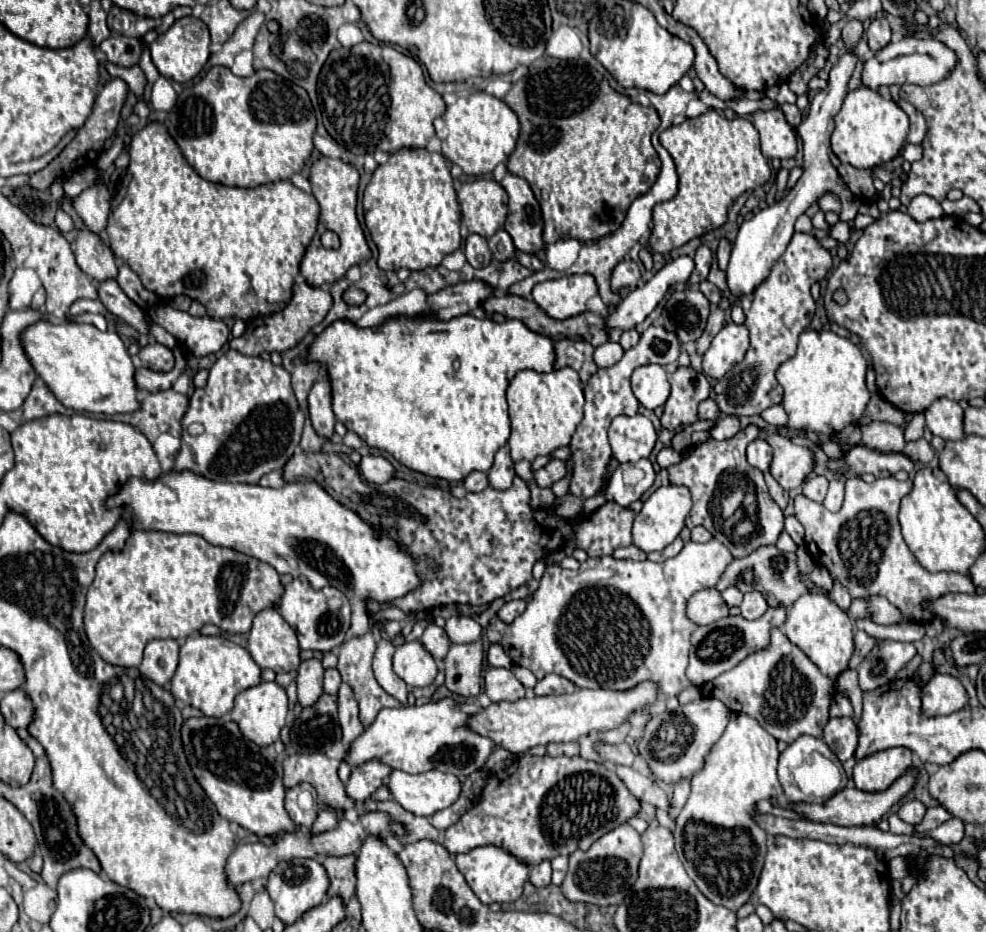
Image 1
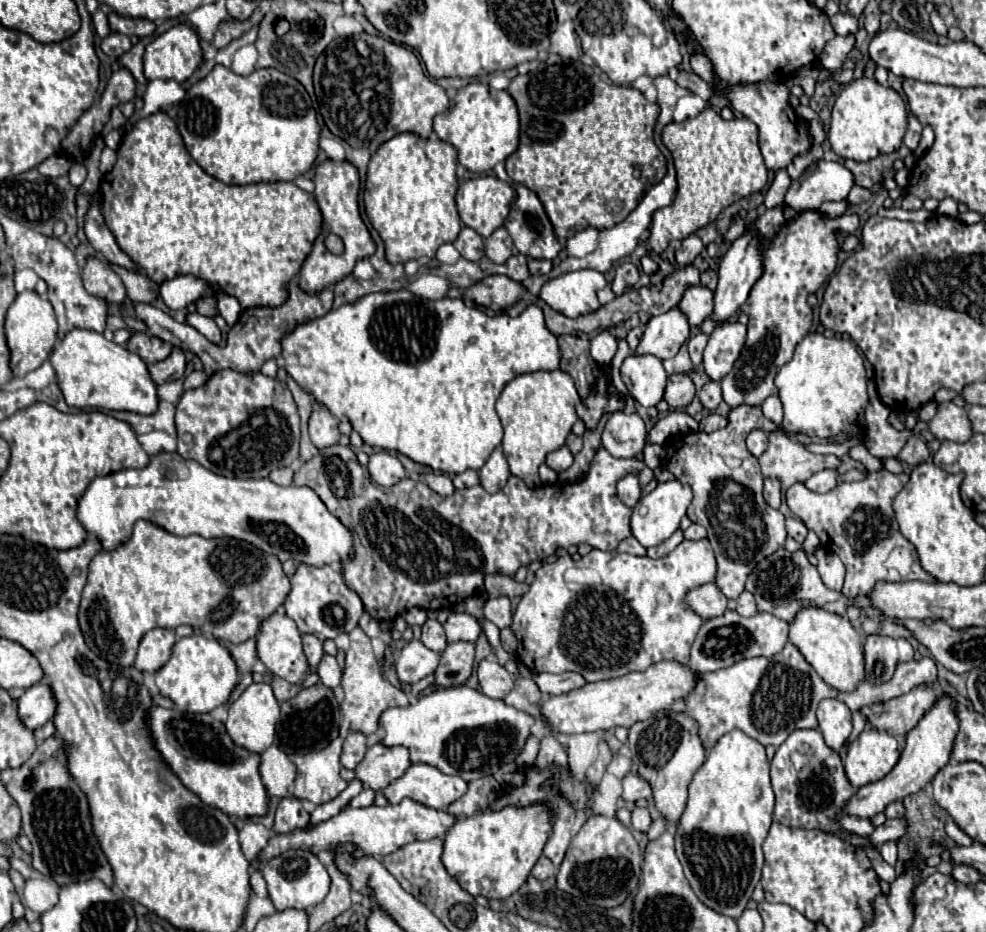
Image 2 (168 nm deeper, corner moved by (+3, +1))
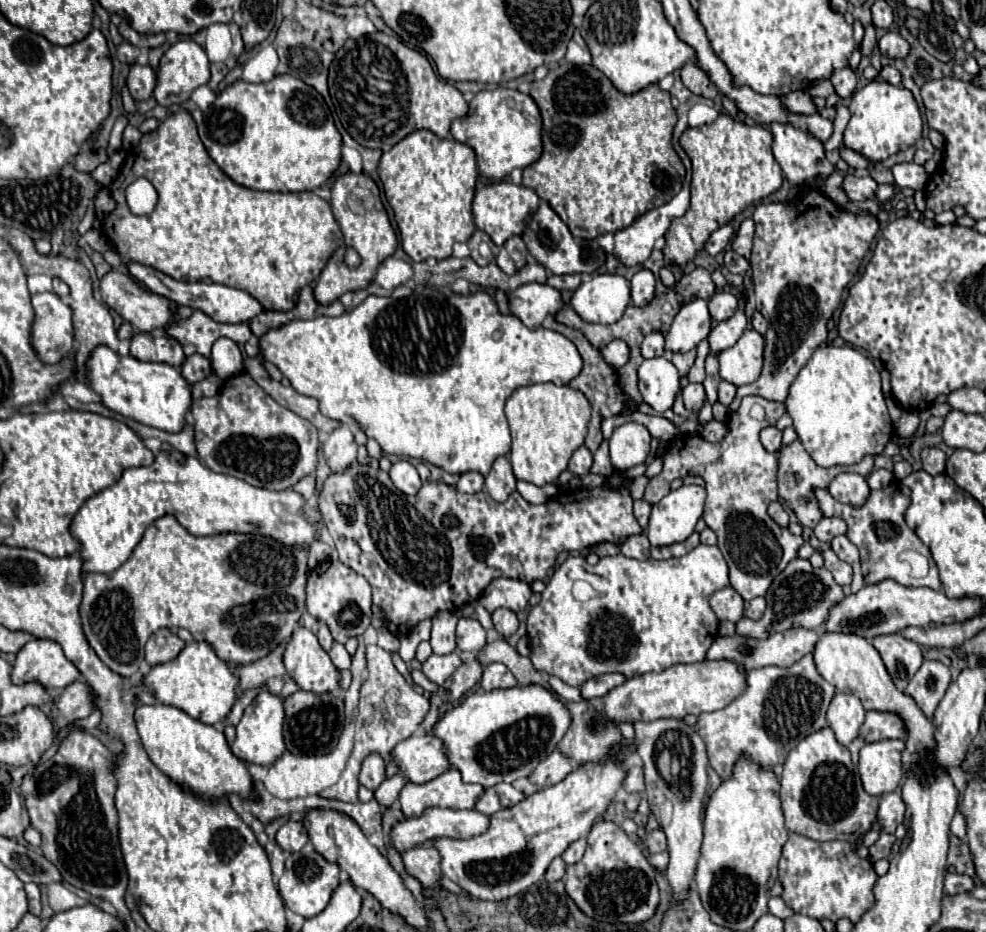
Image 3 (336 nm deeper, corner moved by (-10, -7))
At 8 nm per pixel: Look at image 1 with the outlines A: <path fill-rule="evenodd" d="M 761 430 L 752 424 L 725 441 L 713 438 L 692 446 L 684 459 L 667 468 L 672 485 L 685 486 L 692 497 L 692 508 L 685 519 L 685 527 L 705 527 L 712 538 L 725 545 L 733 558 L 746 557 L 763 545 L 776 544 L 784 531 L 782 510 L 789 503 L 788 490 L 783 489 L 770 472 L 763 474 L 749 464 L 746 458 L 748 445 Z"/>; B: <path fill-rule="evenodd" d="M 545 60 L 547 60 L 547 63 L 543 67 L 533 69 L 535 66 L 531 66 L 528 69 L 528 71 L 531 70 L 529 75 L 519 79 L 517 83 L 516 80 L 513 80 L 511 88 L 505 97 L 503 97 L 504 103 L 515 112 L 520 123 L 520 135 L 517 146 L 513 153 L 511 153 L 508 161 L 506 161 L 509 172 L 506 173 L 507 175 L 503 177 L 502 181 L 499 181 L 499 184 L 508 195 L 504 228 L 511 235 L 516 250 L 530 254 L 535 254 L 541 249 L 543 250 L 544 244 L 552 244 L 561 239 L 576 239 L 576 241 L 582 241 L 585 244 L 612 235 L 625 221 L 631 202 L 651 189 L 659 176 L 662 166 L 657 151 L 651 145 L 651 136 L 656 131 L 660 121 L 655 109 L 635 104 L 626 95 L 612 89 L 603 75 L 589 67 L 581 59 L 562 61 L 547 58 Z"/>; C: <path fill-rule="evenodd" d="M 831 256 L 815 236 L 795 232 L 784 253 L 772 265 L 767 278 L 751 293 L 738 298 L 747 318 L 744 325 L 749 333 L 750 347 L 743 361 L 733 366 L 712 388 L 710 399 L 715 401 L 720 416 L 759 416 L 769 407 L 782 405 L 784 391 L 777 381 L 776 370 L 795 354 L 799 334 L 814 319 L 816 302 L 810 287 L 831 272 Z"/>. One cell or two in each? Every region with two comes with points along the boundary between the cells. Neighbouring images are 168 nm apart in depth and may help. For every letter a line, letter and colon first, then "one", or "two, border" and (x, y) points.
A: two, border (764, 474), (763, 479), (767, 492), (771, 499), (782, 509)
B: two, border (509, 172), (521, 176), (536, 198), (542, 218), (541, 238), (544, 243)
C: one

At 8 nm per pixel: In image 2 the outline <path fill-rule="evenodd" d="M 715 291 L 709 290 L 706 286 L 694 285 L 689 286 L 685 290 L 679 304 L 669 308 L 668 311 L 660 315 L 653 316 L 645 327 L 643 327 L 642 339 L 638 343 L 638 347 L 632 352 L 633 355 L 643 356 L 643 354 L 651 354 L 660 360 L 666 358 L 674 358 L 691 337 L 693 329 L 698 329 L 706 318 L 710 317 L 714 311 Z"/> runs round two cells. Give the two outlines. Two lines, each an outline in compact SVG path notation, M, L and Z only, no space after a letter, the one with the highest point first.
M702 285L689 286L685 290L677 306L688 317L692 329L698 329L711 316L714 311L714 296L715 291Z
M674 306L660 315L653 316L643 327L642 339L633 355L651 354L660 360L674 358L691 337L692 327L686 314Z

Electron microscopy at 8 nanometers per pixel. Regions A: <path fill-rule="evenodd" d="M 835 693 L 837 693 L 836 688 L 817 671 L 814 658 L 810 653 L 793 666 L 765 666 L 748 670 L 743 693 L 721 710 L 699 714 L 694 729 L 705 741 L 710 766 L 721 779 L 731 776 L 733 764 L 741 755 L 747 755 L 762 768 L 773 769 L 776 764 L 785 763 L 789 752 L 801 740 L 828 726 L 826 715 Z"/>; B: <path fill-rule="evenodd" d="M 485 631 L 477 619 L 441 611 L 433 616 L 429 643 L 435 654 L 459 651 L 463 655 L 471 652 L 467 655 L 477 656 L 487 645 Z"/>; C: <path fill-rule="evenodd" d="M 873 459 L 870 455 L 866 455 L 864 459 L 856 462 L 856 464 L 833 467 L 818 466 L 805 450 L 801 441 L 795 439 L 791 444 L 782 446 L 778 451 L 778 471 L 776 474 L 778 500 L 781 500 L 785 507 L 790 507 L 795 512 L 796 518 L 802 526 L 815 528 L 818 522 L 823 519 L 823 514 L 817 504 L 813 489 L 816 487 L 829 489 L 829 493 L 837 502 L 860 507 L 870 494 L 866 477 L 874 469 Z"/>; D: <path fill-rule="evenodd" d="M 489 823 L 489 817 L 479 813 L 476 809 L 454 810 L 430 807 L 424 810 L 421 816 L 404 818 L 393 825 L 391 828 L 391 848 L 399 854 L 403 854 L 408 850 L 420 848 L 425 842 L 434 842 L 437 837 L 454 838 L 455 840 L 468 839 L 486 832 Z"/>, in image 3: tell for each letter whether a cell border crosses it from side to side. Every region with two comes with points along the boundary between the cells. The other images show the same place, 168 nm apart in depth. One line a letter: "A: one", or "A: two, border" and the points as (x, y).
A: one
B: two, border (459, 616), (455, 627), (455, 641), (458, 650)
C: two, border (865, 477), (859, 473), (842, 472), (828, 484), (828, 488)
D: one

